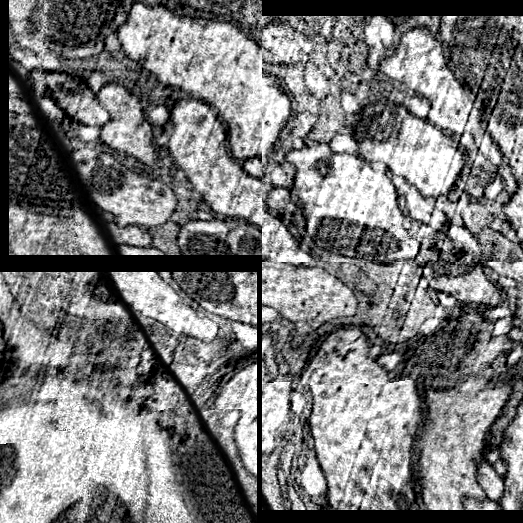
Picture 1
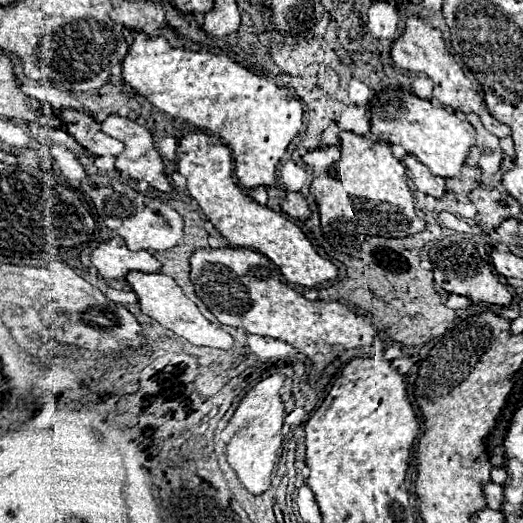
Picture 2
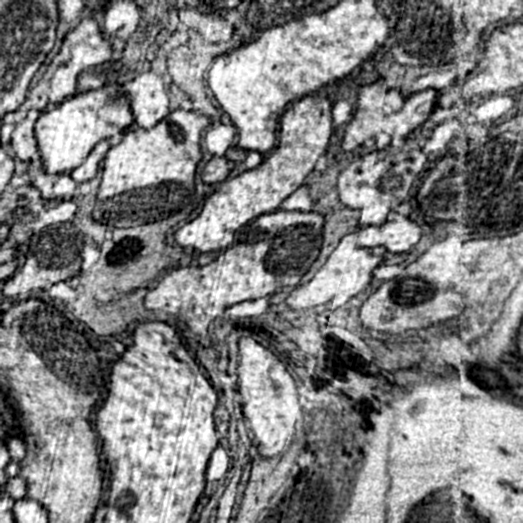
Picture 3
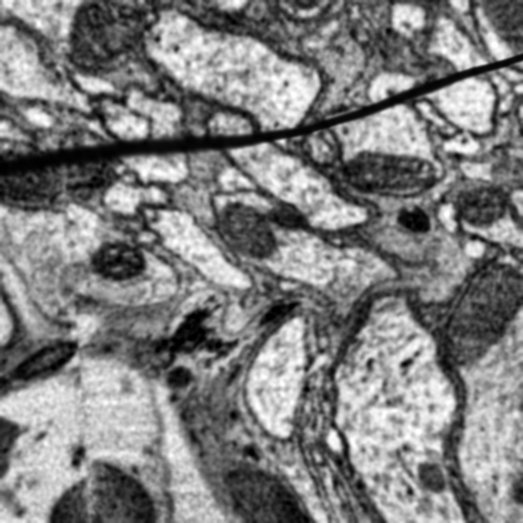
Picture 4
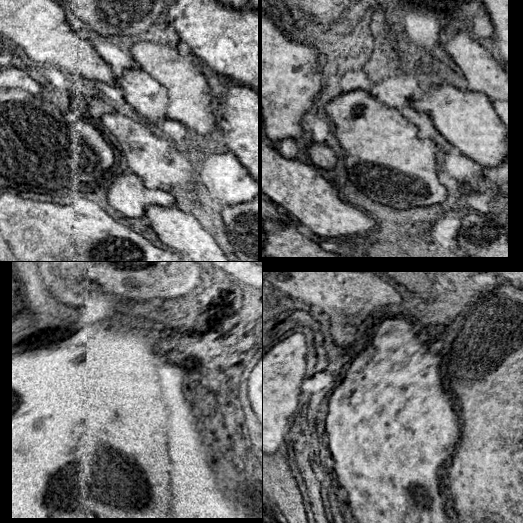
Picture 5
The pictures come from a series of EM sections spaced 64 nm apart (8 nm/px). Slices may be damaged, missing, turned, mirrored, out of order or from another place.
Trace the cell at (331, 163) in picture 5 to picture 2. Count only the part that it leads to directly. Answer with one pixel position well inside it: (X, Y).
(296, 207)

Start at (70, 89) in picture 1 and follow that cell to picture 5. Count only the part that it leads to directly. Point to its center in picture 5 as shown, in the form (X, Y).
(150, 98)

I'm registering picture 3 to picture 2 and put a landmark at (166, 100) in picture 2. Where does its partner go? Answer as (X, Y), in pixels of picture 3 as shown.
(346, 60)

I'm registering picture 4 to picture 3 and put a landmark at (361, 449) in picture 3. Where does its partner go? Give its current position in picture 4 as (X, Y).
(183, 422)

